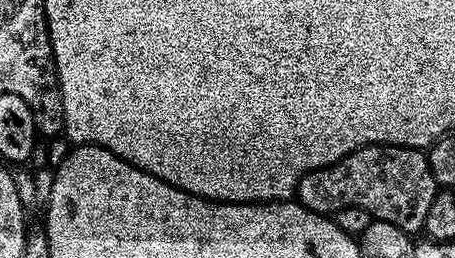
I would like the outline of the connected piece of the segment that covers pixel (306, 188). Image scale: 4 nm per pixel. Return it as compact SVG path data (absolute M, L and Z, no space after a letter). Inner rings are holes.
M364 145L337 163L309 171L299 181L297 200L310 213L324 215L334 215L345 207L365 207L374 220L393 223L415 235L423 228L436 192L424 150L407 149L403 145Z

